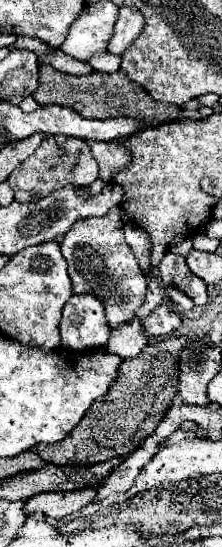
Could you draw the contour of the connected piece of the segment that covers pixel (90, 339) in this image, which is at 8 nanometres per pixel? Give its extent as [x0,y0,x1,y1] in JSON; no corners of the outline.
[60,294,110,350]

